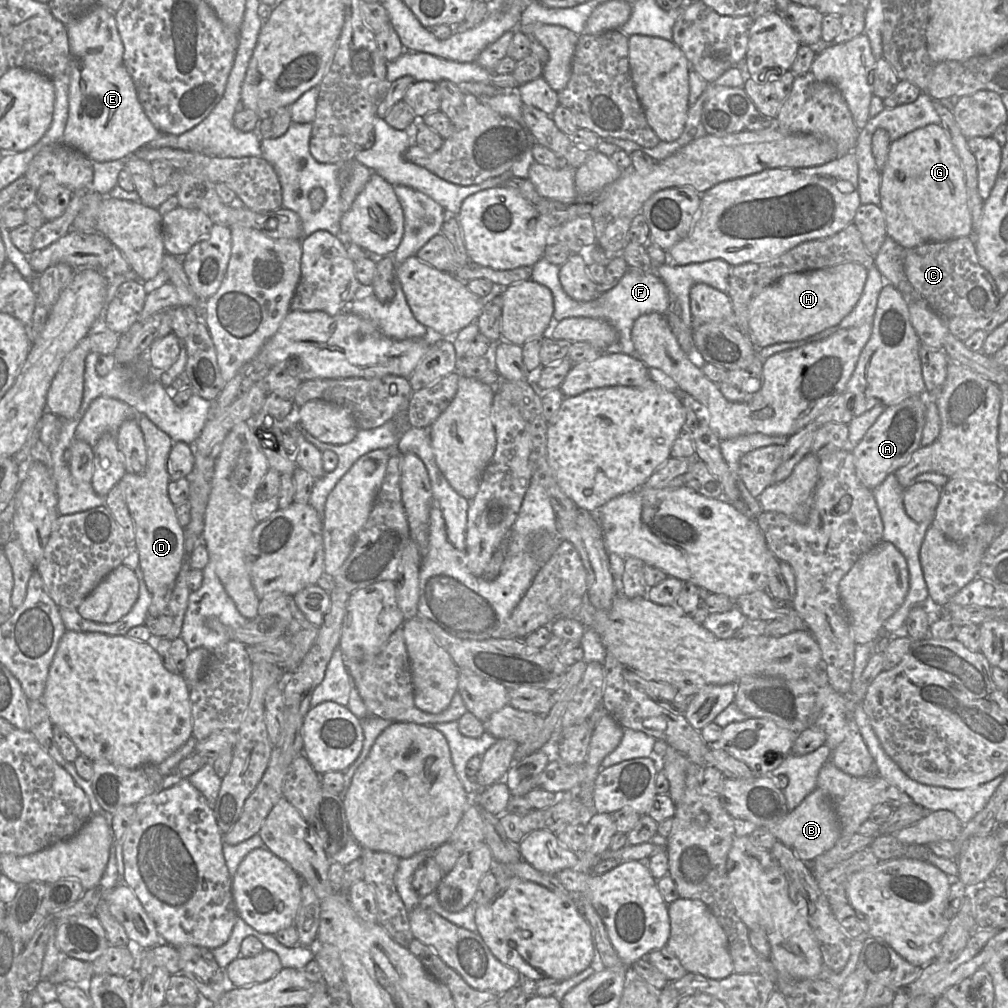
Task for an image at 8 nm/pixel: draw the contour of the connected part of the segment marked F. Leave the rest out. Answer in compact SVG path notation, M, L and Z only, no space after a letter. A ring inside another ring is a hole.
M541 258L532 267L531 280L548 287L553 295L553 322L569 317L588 317L607 321L618 332L617 345L610 346L605 352L623 352L632 355L635 352L631 334L635 320L643 314L656 312L666 315L669 306L669 292L663 280L653 272L644 272L638 268L628 268L627 272L611 290L603 292L594 300L579 302L564 291L559 281L559 266Z

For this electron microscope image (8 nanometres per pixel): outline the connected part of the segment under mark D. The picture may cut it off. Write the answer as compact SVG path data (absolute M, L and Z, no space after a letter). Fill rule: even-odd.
M145 415L139 416L138 423L147 450L146 468L142 474L126 472L118 484L135 524L134 543L139 553L139 567L152 595L164 586L175 584L184 561L184 528L179 524L176 506L168 495L168 457L174 441Z

